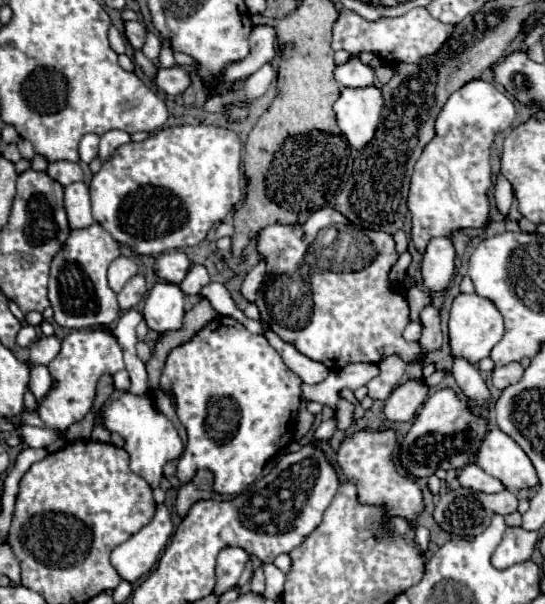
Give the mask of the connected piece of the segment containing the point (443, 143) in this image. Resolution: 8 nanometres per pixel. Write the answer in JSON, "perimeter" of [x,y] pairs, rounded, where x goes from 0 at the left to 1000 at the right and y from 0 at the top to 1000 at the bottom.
{"perimeter":[[[886,131],[835,151],[802,194],[802,227],[761,273],[747,343],[758,356],[758,402],[776,419],[794,392],[824,392],[846,376],[886,376],[897,363],[894,313],[901,310],[897,243],[908,224],[938,210],[945,174],[938,161]]]}

